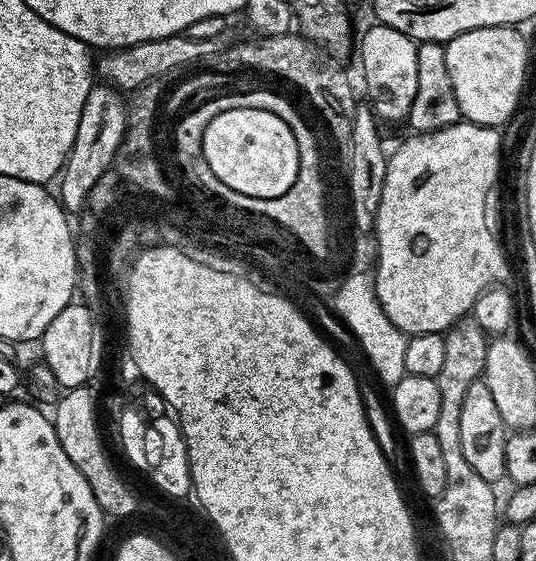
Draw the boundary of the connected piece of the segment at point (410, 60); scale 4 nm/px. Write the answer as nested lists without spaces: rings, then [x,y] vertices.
[[[376,22],[374,26],[357,43],[359,63],[363,66],[363,83],[367,86],[366,98],[380,120],[403,121],[411,111],[413,97],[417,97],[417,43],[384,23]]]

